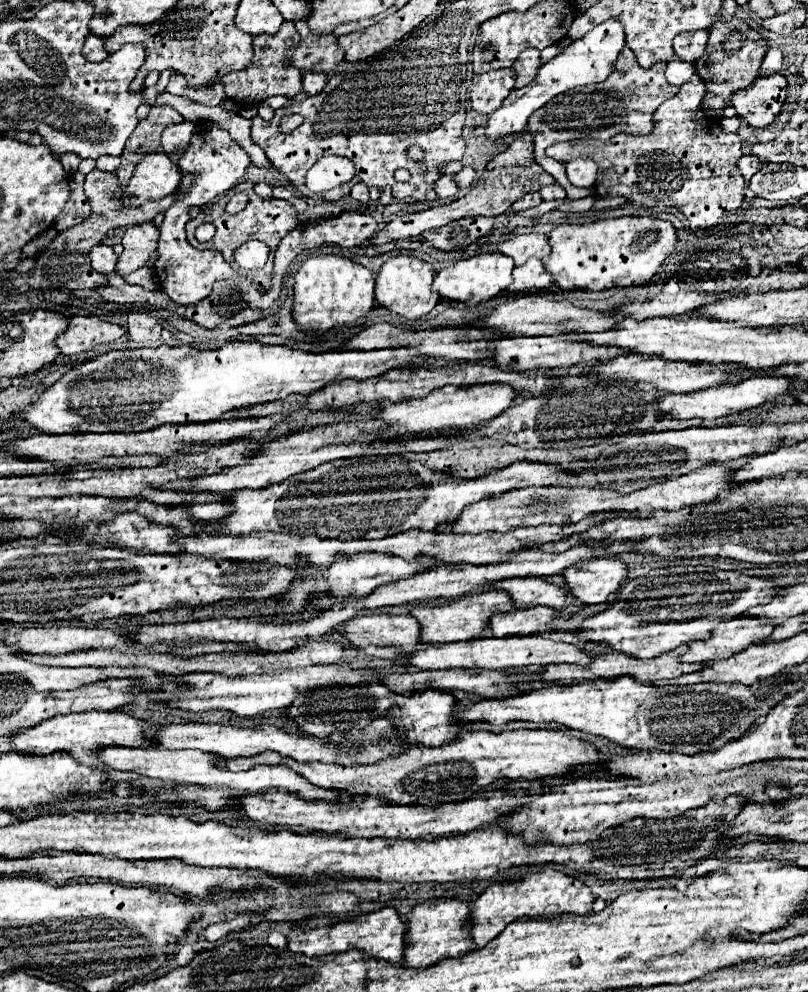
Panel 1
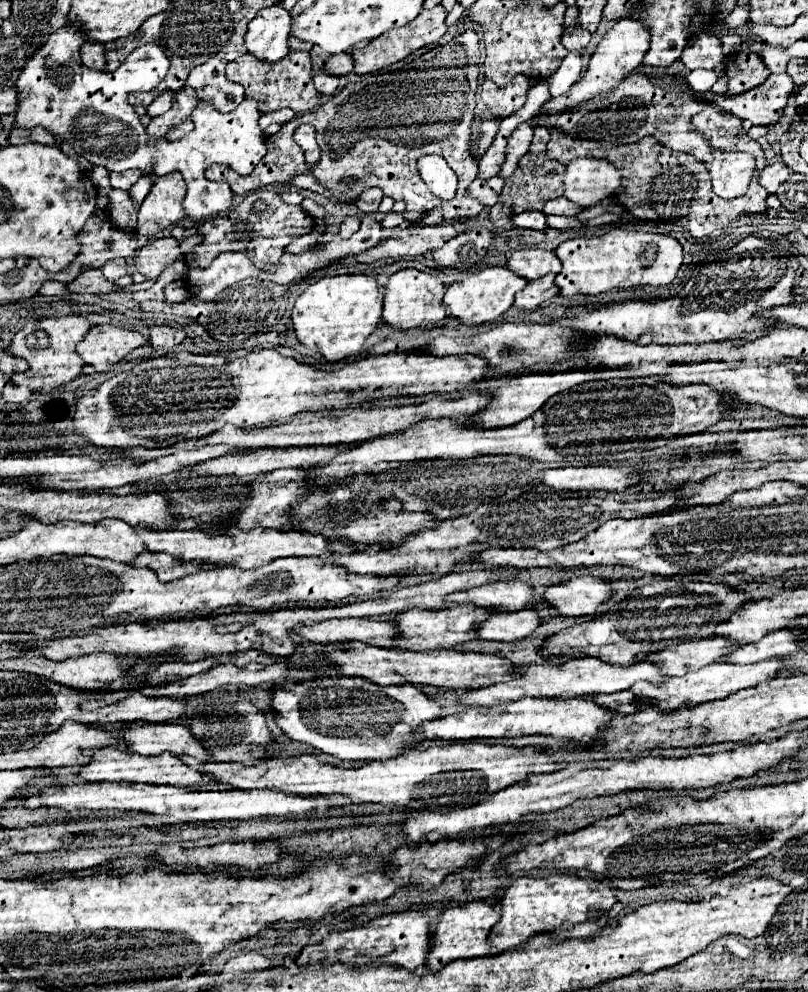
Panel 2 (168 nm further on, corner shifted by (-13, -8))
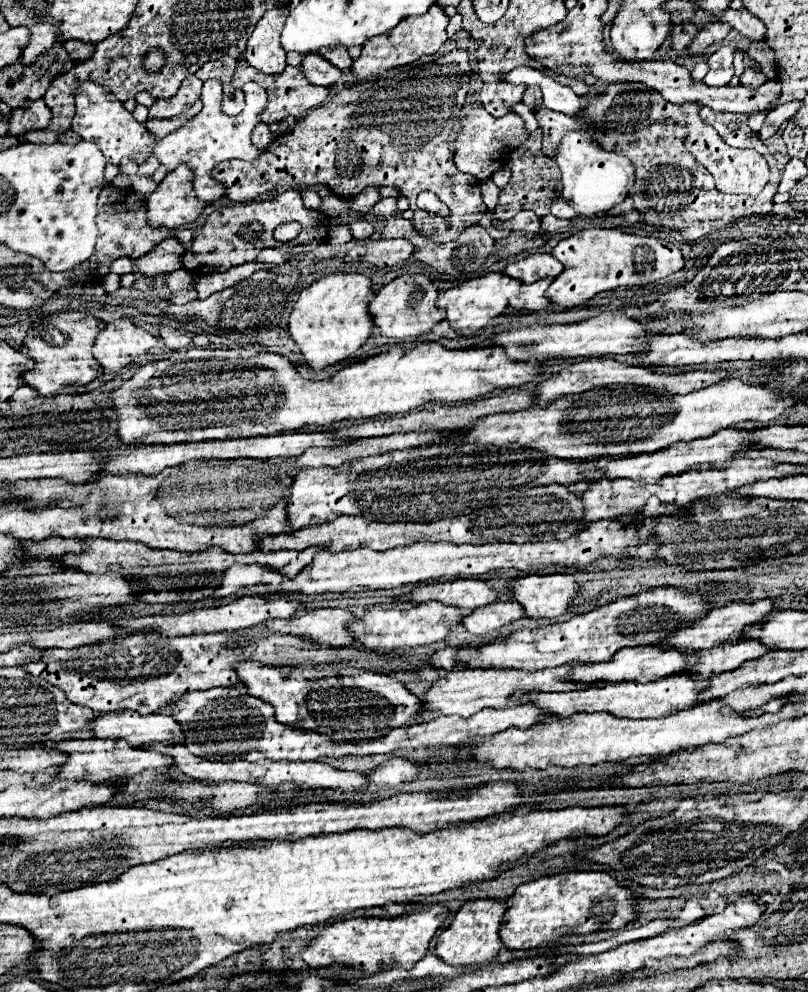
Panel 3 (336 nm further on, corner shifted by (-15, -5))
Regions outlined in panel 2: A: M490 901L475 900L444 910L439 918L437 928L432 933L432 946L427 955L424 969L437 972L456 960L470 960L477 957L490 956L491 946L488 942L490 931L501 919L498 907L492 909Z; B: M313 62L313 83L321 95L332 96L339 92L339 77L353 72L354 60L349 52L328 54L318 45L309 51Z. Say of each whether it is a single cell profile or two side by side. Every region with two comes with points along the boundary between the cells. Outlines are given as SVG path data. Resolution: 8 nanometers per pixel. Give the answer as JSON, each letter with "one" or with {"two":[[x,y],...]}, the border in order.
{"A":"one","B":{"two":[[314,69],[322,69],[338,77]]}}

